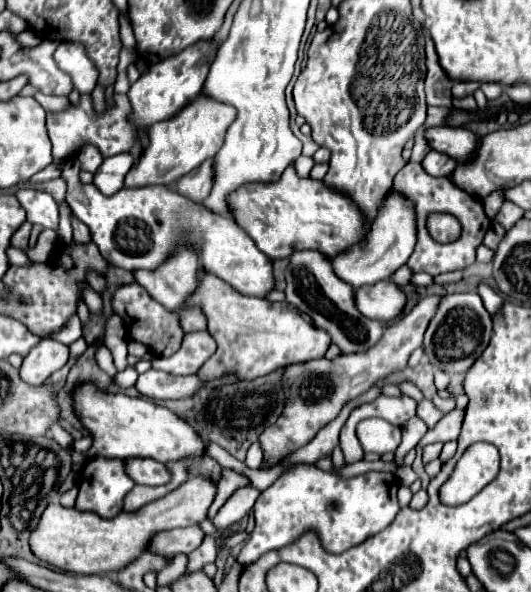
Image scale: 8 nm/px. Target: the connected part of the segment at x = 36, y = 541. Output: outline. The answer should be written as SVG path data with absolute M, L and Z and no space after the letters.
M192 477L172 493L156 499L138 511L120 511L112 519L102 519L96 513L78 509L66 509L58 503L50 503L42 513L38 527L30 535L30 547L42 561L78 575L112 575L128 567L134 559L148 551L150 539L158 531L170 531L182 525L194 525L196 519L202 523L208 515L208 507L216 495L216 485Z

